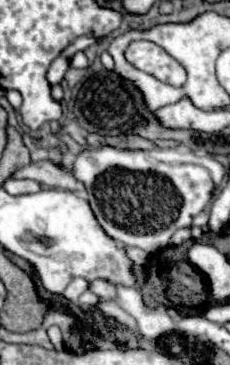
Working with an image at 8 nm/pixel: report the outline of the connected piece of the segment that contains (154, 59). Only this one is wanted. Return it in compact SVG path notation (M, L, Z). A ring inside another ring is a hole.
M149 40L131 42L125 50L125 56L133 66L151 76L179 76L181 82L185 82L185 68L175 58L171 58L163 48Z

